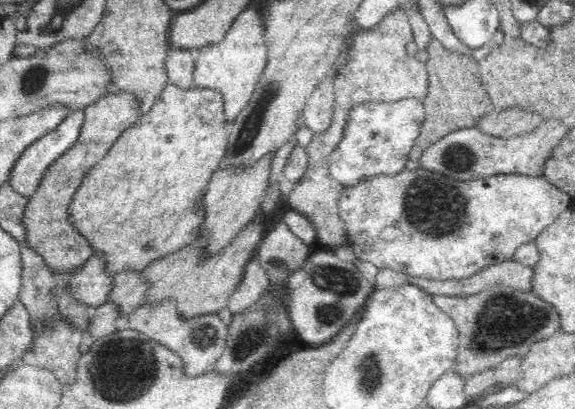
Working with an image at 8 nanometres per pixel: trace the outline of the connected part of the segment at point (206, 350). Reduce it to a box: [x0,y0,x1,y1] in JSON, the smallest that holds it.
[128,300,228,376]

